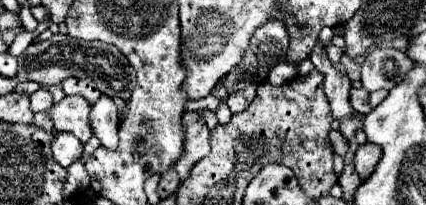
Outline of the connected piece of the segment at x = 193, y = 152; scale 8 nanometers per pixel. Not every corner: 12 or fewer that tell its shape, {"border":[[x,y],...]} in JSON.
{"border":[[184,113],[184,155],[174,163],[180,181],[210,153],[208,127]]}

